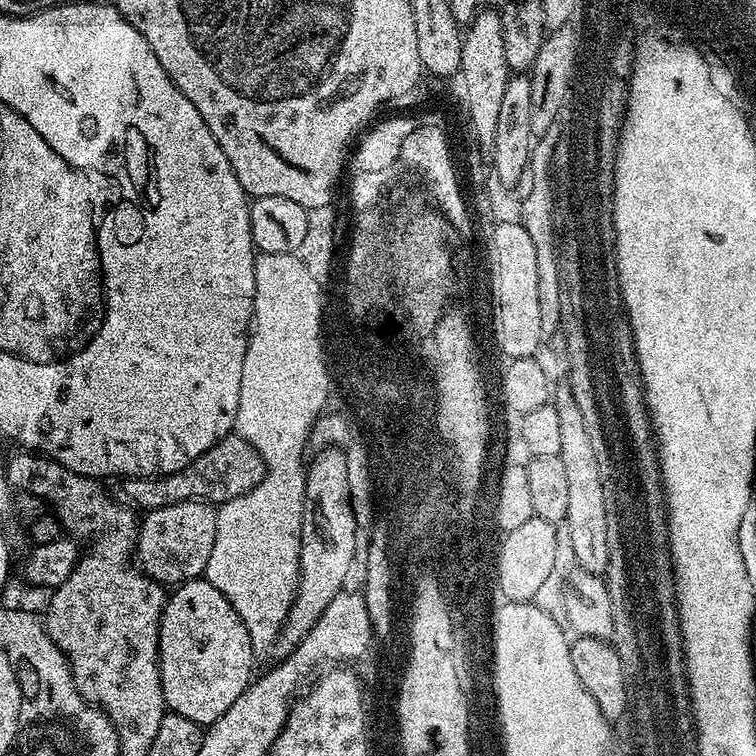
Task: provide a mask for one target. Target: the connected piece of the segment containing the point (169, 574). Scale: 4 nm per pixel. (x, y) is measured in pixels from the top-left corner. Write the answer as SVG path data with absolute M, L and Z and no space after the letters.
M207 500L162 506L143 513L134 556L144 575L165 586L179 586L185 580L203 577L206 562L210 562L210 550L214 550L215 533L216 508Z

